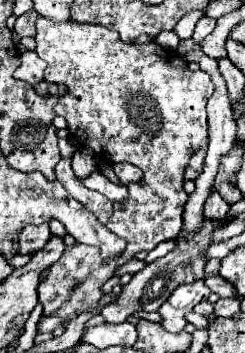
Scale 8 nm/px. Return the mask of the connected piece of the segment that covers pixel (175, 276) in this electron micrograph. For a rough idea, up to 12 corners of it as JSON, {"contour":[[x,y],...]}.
{"contour":[[213,224],[133,274],[101,308],[105,322],[157,308],[203,278]]}

